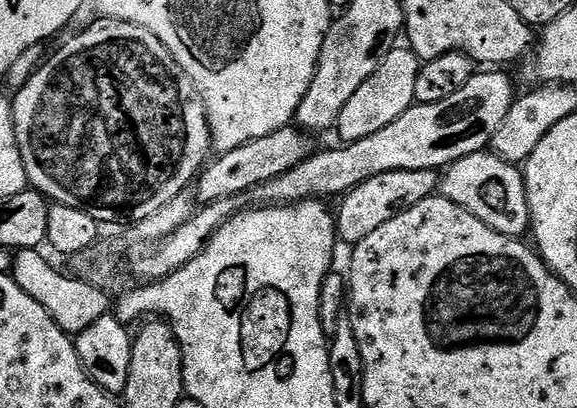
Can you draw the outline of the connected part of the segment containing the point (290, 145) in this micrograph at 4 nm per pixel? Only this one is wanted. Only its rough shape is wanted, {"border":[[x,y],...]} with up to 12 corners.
{"border":[[292,125],[222,152],[193,191],[200,204],[249,193],[315,154]]}

